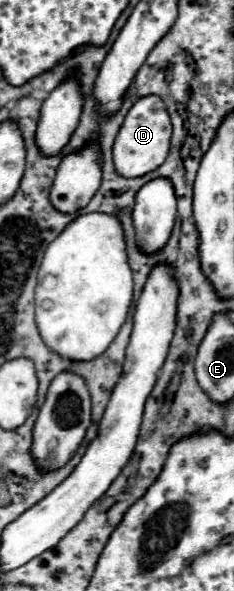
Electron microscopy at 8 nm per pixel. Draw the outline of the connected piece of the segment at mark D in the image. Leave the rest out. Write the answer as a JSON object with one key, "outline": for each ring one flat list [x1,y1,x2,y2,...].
{"outline":[[155,95,139,99,131,107,131,111,127,113,127,117,125,117,125,121,119,129,119,135,113,143,115,171,121,177,127,177,127,179,143,177,143,175,155,171,167,159,169,141,171,141,171,119,167,115,167,109,165,109,163,101]]}

